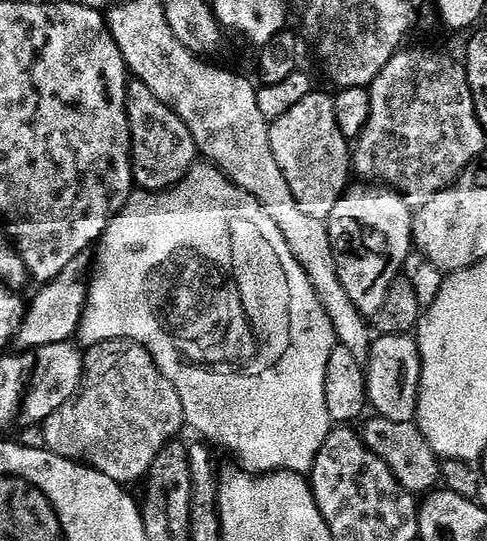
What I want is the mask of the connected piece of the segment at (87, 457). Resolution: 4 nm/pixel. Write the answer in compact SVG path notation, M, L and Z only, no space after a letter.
M98 342L88 347L83 365L80 387L71 401L49 417L43 424L45 430L44 449L63 456L72 462L80 462L93 470L111 476L111 480L122 484L137 482L146 477L150 468L170 444L178 441L177 433L186 429L183 400L175 392L175 384L159 372L155 360L134 342Z

